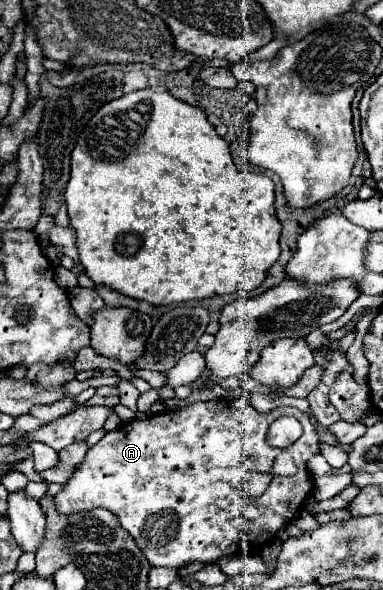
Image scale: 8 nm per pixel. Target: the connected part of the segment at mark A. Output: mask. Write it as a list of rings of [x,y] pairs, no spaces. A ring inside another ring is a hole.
[[[242,394],[240,398],[232,398],[232,400],[220,398],[220,400],[212,400],[212,402],[194,402],[194,404],[188,404],[188,406],[184,406],[184,408],[180,408],[180,410],[166,410],[166,412],[162,412],[162,414],[154,414],[154,416],[150,416],[150,418],[146,418],[146,420],[130,420],[130,422],[124,422],[124,424],[118,426],[116,430],[106,432],[106,436],[104,436],[98,444],[94,444],[94,446],[88,450],[88,454],[84,456],[84,460],[80,462],[80,466],[74,470],[74,474],[70,476],[70,480],[64,484],[64,488],[54,496],[54,506],[56,506],[58,512],[62,512],[64,516],[66,516],[66,514],[74,514],[74,512],[86,512],[86,510],[92,510],[92,508],[106,508],[106,510],[110,510],[114,516],[118,516],[122,528],[134,538],[134,542],[138,544],[138,548],[142,550],[142,554],[148,558],[148,562],[150,562],[152,568],[174,568],[174,570],[178,570],[178,568],[182,568],[182,566],[186,566],[186,564],[192,564],[192,562],[212,564],[212,562],[216,562],[218,558],[232,556],[232,554],[240,554],[240,556],[258,554],[258,550],[260,550],[270,538],[274,538],[276,532],[278,532],[286,522],[290,522],[290,520],[298,514],[298,510],[302,510],[306,498],[312,494],[312,488],[314,488],[312,478],[310,478],[308,468],[306,468],[306,462],[308,462],[308,458],[314,456],[316,452],[318,452],[318,436],[316,436],[316,432],[314,432],[314,426],[310,424],[308,416],[306,416],[304,412],[296,410],[296,408],[274,408],[274,410],[270,410],[268,414],[260,414],[260,412],[252,406],[252,402],[250,402],[250,398],[248,398],[246,394]],[[282,416],[294,416],[294,418],[298,418],[300,424],[302,424],[302,428],[304,428],[302,436],[300,436],[292,446],[286,448],[286,452],[292,456],[292,460],[294,460],[298,472],[296,472],[294,476],[272,476],[272,480],[270,480],[268,488],[264,490],[264,494],[252,496],[252,494],[248,492],[248,478],[250,478],[250,474],[252,474],[252,472],[260,472],[260,474],[270,472],[270,470],[272,470],[272,464],[274,464],[274,460],[276,460],[276,456],[280,454],[280,448],[270,446],[266,436],[268,436],[270,424],[276,422],[276,418],[282,418]]]

